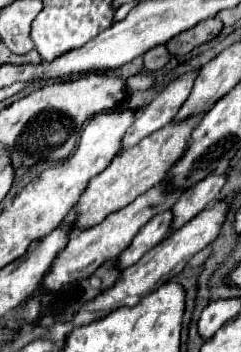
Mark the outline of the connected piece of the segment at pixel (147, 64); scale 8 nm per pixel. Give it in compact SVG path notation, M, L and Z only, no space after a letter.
M165 45L153 47L151 51L147 51L147 53L143 55L143 67L145 67L145 71L149 71L149 73L159 71L167 61L169 61L169 53L167 53Z

